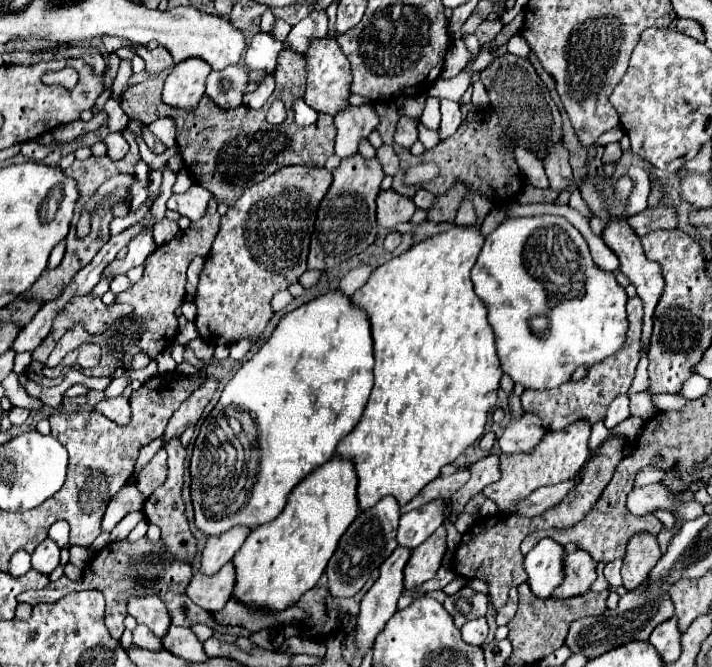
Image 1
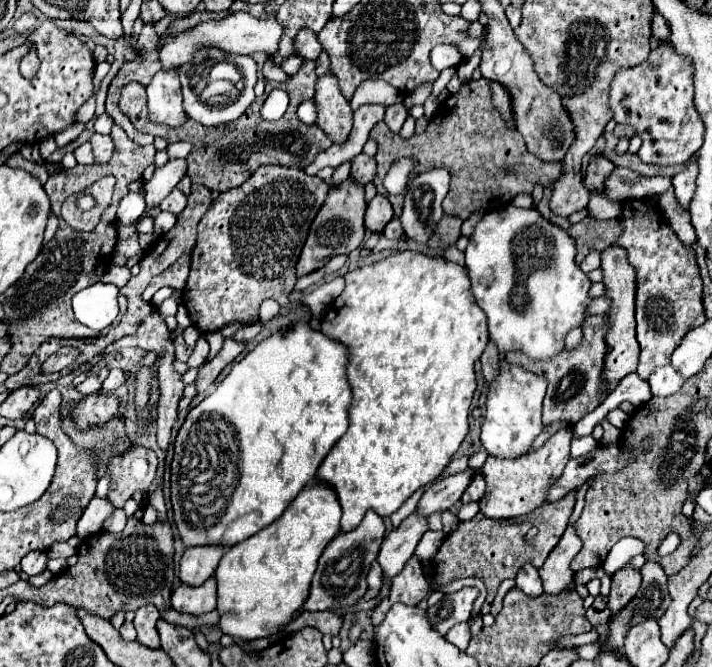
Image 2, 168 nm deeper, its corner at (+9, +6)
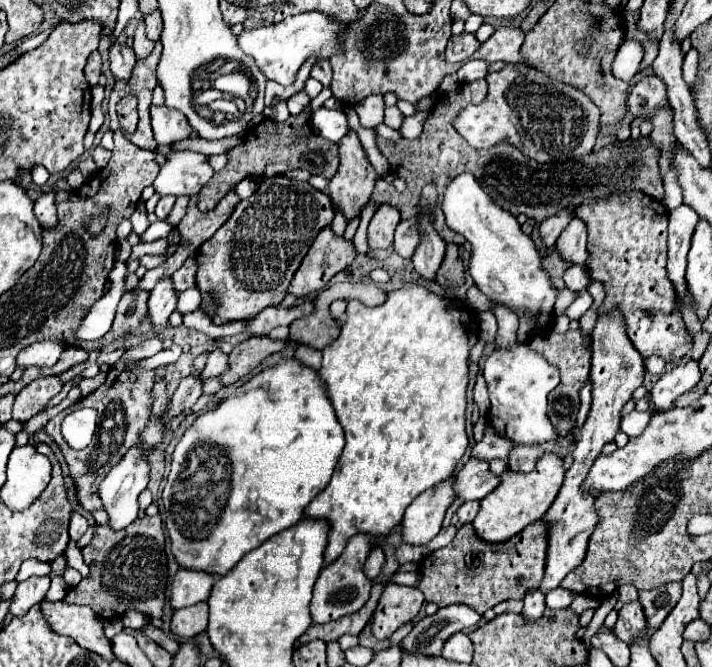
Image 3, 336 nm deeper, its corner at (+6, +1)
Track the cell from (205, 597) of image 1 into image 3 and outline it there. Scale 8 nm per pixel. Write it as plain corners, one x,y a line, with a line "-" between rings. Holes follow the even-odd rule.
198,602
196,606
174,610
170,632
180,638
192,638
204,632
206,626
208,626
208,602

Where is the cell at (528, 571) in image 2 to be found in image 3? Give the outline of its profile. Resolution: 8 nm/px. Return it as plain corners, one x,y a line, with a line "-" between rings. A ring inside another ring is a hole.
532,590
524,596
524,608
522,608
522,616
526,622
532,622
532,620
538,620
546,610
546,604
544,604
544,594
538,592
538,590

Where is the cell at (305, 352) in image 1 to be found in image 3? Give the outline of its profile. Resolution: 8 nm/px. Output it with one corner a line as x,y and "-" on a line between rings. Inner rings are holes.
294,358
288,362
282,360
278,366
266,368
240,388
244,390
236,396
224,398
214,410
202,414
186,430
172,454
166,486
174,486
172,494
166,494
166,498
162,492
162,502
166,510
164,526
172,542
172,554
178,566
184,568
178,570
172,582
170,606
174,610
208,600
210,588
214,584
214,578
210,574
226,576
226,572
234,568
244,554
258,548
262,542
282,532
284,528
294,526
304,516
304,508
312,502
314,494
318,494
318,490
330,482
330,474
344,448
344,430
334,414
334,408
330,406
330,400
326,400
328,396
316,370
298,364

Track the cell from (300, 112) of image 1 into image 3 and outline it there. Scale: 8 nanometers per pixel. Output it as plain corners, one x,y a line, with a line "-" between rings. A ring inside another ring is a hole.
318,108
310,116
310,128
318,136
322,136
330,142
340,142
350,132
344,110
328,110
328,108

